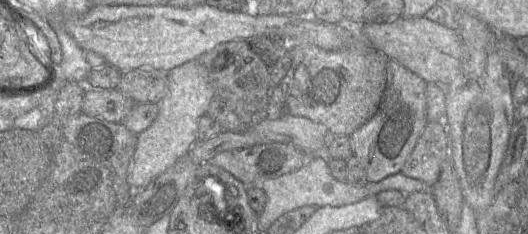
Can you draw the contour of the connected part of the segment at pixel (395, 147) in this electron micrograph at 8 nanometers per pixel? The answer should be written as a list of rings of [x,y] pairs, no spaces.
[[[387,59],[386,85],[379,107],[376,113],[350,136],[354,156],[363,165],[369,183],[379,182],[401,172],[428,123],[426,85],[427,82],[421,77],[394,59]]]

